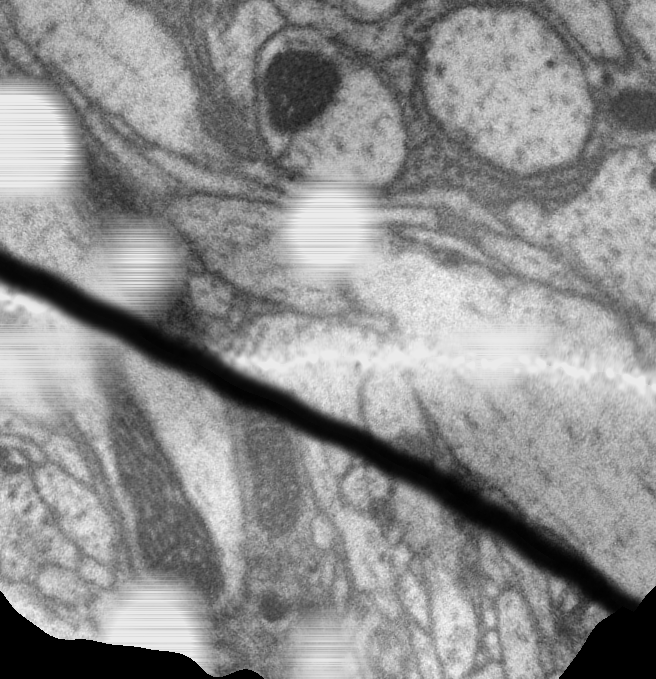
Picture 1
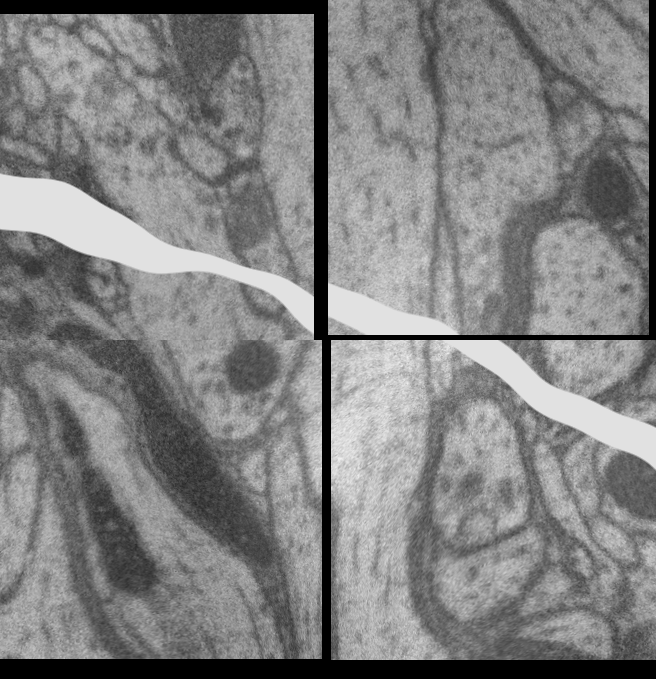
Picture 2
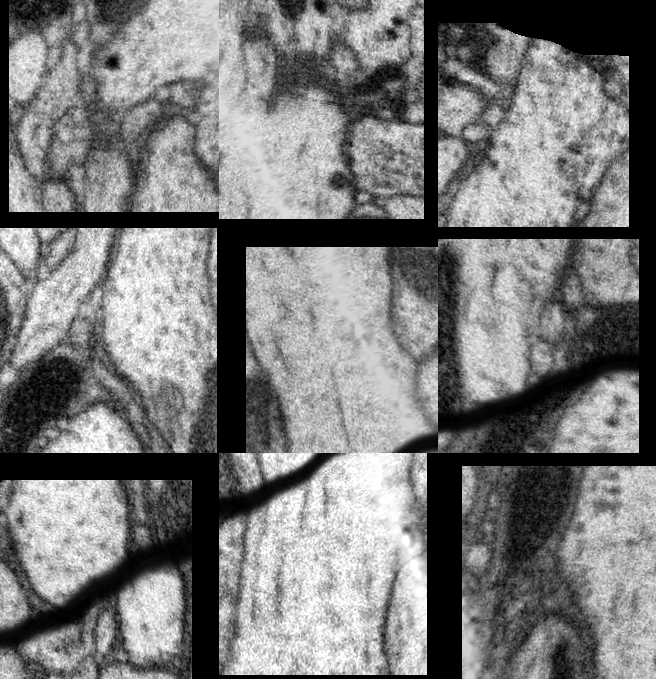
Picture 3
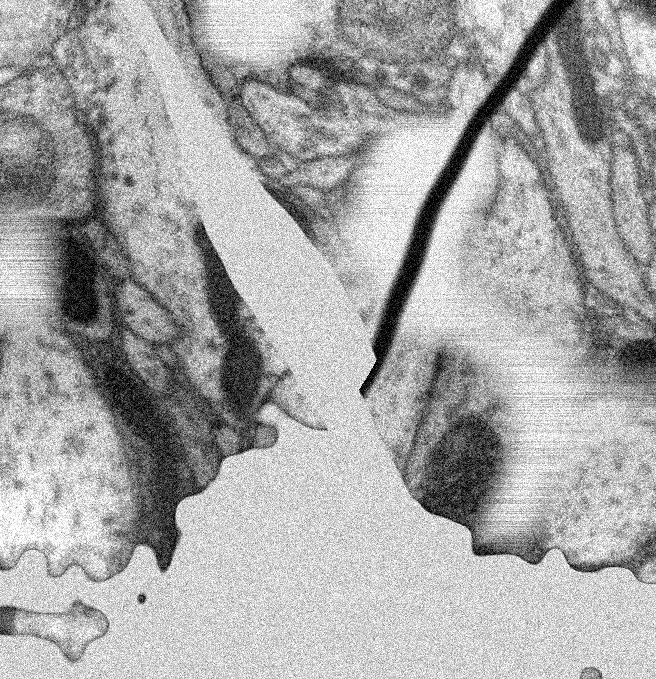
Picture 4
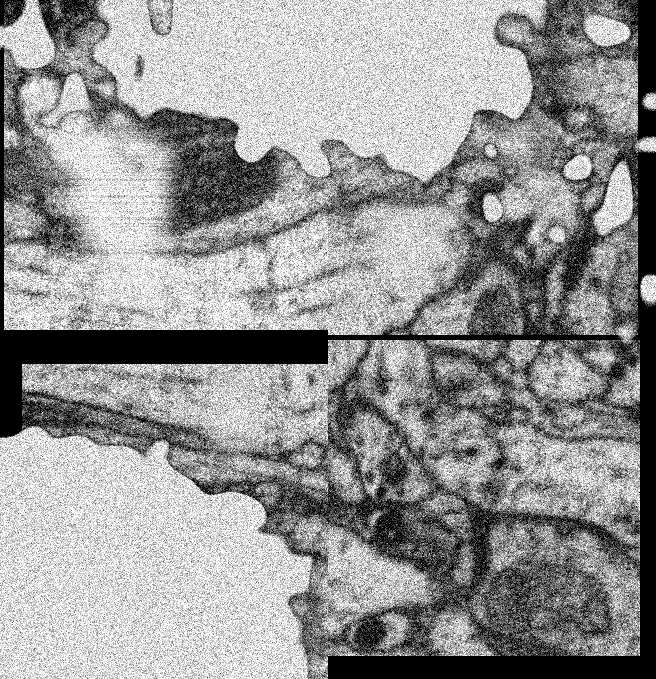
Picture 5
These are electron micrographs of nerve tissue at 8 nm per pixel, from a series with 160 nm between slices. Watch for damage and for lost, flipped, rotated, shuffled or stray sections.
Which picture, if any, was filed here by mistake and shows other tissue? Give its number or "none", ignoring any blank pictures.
none

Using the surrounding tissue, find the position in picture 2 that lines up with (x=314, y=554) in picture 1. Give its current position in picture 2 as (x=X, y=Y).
(x=33, y=280)

